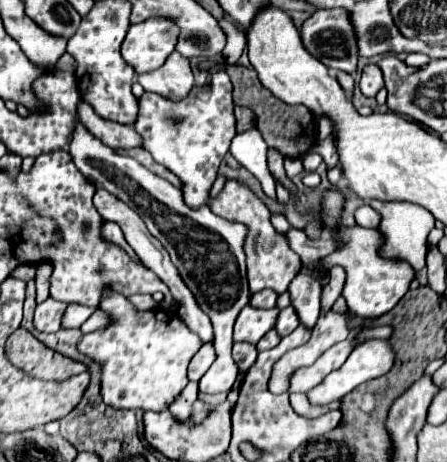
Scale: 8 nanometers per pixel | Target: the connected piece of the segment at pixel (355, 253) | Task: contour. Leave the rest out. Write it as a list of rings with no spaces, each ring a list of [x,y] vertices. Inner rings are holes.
[[[341,227],[341,231],[333,233],[333,237],[335,239],[341,237],[343,245],[339,251],[335,251],[323,259],[323,265],[331,263],[335,267],[331,269],[329,287],[325,287],[323,297],[321,297],[321,314],[327,313],[333,307],[333,303],[335,303],[335,299],[339,299],[341,291],[347,301],[347,309],[351,309],[353,317],[377,319],[377,317],[385,315],[387,311],[391,311],[403,299],[403,295],[409,291],[409,283],[415,279],[413,267],[405,261],[387,259],[387,257],[379,255],[379,247],[385,243],[379,229]],[[345,271],[347,271],[347,275],[345,275]],[[345,277],[347,277],[347,281],[345,281]],[[343,285],[345,285],[345,289],[343,289]]]

